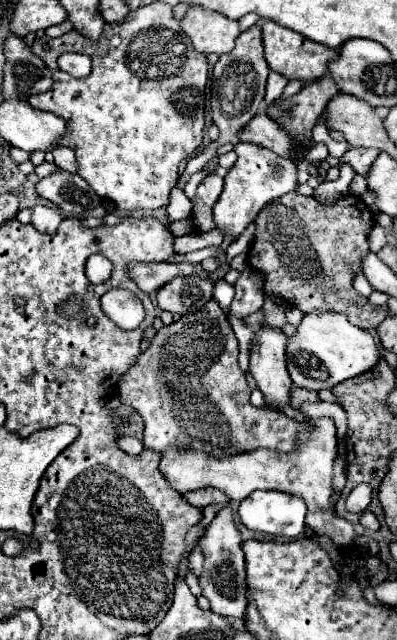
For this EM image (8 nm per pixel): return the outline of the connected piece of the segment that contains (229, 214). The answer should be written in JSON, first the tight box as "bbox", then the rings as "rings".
{"bbox":[214,142,298,238],"rings":[[[240,142],[238,146],[234,146],[234,150],[238,154],[238,160],[236,160],[234,168],[228,170],[228,174],[224,176],[224,190],[218,198],[218,202],[214,204],[214,222],[218,228],[224,230],[226,236],[238,238],[242,234],[242,230],[256,220],[256,216],[264,204],[296,190],[298,172],[296,172],[296,164],[292,160],[280,158],[274,152],[270,152],[268,148]]]}

